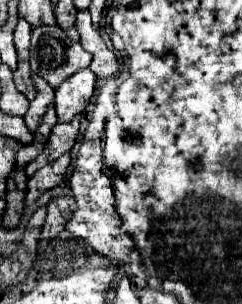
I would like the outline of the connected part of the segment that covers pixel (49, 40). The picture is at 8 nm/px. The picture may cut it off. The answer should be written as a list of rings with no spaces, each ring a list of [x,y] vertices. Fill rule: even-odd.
[[[59,26],[31,30],[31,70],[43,76],[53,88],[91,64],[91,54],[69,40]]]

